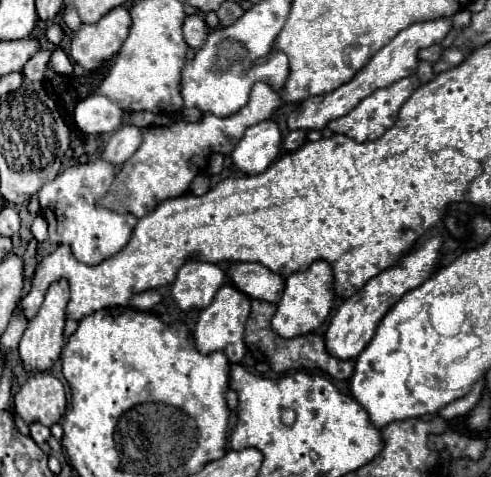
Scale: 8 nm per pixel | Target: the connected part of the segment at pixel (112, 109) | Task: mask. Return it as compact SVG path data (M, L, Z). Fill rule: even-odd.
M91 95L75 107L75 123L87 135L113 133L121 125L123 111L103 95Z

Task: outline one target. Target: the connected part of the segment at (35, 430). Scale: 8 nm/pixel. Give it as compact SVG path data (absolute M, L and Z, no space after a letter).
M31 423L29 431L31 431L31 437L35 439L35 443L43 443L43 441L47 441L51 437L51 431L41 423Z

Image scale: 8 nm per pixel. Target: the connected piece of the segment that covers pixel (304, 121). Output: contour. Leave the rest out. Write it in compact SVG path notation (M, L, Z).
M445 17L445 19L439 19L439 21L425 21L425 23L409 25L407 29L397 33L381 51L377 51L371 57L371 61L349 83L341 85L339 89L335 89L331 93L315 95L315 97L309 97L309 99L301 101L287 119L289 129L305 129L305 131L307 129L323 129L329 121L347 115L361 99L371 95L375 89L393 85L395 81L413 75L417 71L417 65L419 65L419 57L417 57L419 51L427 49L435 43L441 43L445 39L445 35L449 33L449 29L451 29L451 17Z

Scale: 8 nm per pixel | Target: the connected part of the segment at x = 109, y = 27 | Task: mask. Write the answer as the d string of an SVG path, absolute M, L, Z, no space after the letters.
M121 5L111 9L93 25L81 25L71 41L71 59L91 71L105 61L111 61L129 35L131 15Z

